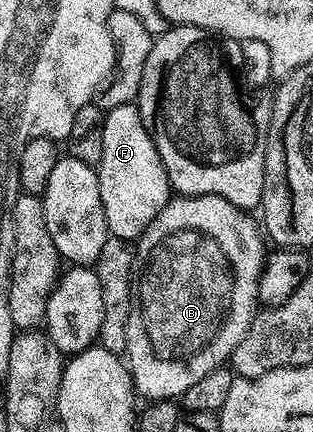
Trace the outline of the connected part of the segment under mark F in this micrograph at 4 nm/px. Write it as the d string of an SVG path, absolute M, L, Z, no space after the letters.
M136 103L118 105L118 109L110 109L105 114L98 174L109 236L125 241L139 240L154 217L158 217L160 210L167 205L170 184L151 130L142 121Z

